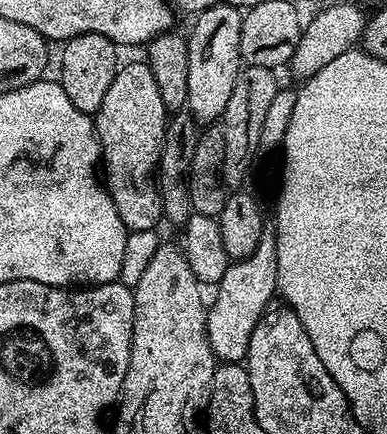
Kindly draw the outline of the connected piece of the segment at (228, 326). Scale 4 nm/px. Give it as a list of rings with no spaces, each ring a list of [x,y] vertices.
[[[263,229],[256,252],[241,260],[231,261],[213,294],[214,302],[212,298],[206,312],[208,344],[219,363],[241,363],[248,352],[248,340],[252,340],[252,328],[256,328],[260,316],[278,294],[276,236],[273,229]]]

